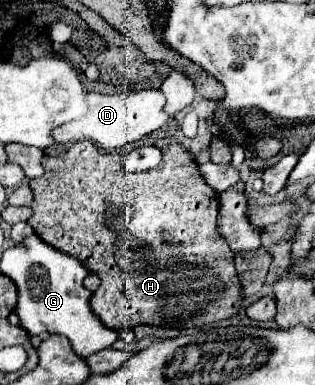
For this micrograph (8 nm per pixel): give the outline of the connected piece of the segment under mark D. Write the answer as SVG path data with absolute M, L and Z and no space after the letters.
M139 90L131 94L87 94L87 112L75 120L61 124L51 132L53 142L65 144L65 142L79 142L79 140L91 140L99 150L103 152L115 152L123 148L125 144L133 144L153 130L161 128L163 122L167 122L171 116L163 110L165 98L159 90Z

